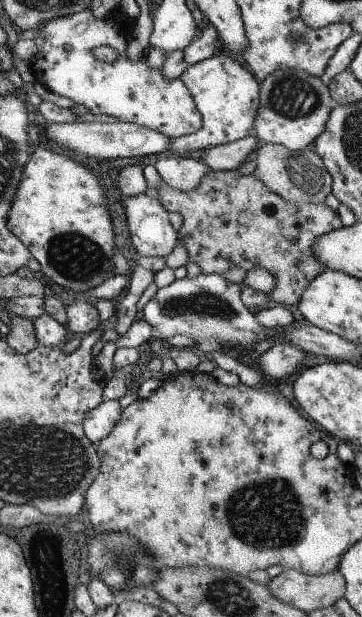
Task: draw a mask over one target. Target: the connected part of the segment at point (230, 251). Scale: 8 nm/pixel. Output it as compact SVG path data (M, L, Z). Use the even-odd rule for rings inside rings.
M211 170L205 177L201 177L199 185L191 191L177 191L163 182L157 187L156 198L168 212L175 211L183 217L176 233L183 249L187 251L187 259L199 267L200 273L217 273L229 279L229 283L238 285L241 289L240 299L251 311L278 303L297 305L309 282L326 270L313 257L311 247L315 239L342 227L336 210L324 202L297 204L285 201L269 191L253 175L237 175L235 170ZM245 210L253 211L252 215L259 215L261 211L261 221L251 219L253 225L249 227L249 235L241 235L241 231L247 229L238 223L239 213ZM261 223L265 223L261 229L265 235L257 233ZM255 267L265 269L275 277L271 293L257 293L245 285L247 271Z

